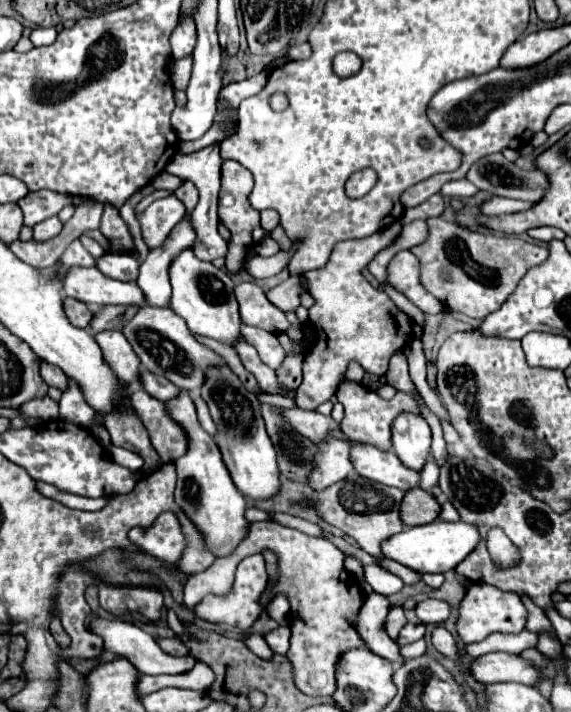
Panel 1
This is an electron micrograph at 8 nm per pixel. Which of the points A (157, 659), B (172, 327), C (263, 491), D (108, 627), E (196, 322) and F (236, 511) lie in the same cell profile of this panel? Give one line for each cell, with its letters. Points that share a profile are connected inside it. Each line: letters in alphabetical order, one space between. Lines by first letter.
A D
B
C
E
F

